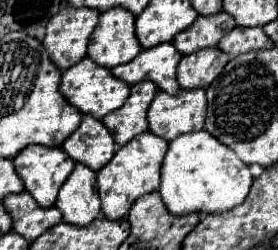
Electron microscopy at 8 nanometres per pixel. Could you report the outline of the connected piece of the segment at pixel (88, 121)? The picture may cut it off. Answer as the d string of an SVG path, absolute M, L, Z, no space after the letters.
M84 115L80 127L64 141L62 149L74 163L82 163L92 171L98 171L114 157L118 145L102 121L92 119L92 115Z

